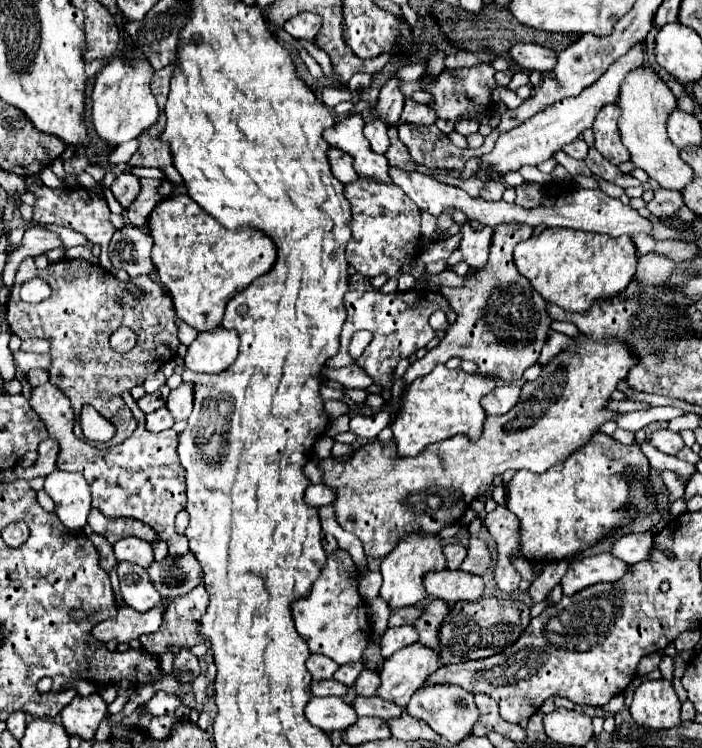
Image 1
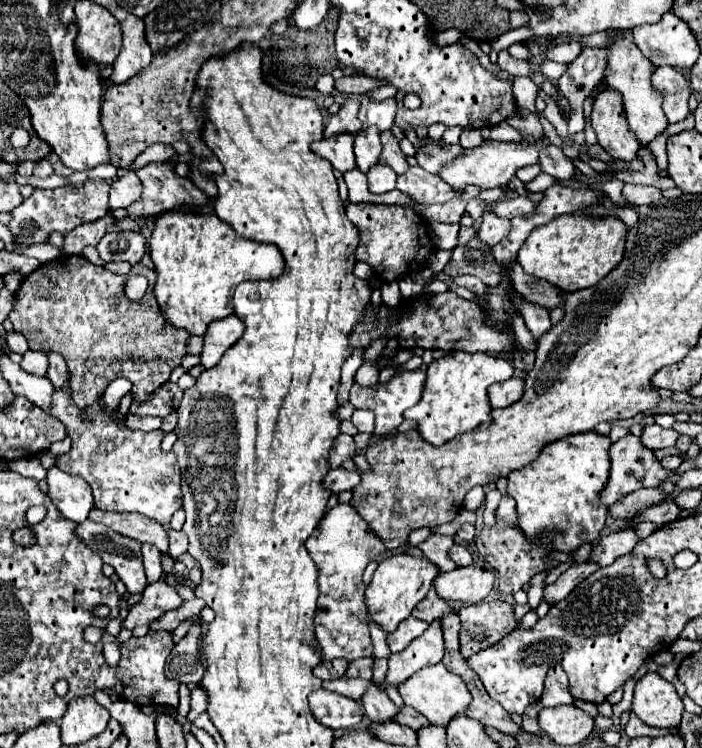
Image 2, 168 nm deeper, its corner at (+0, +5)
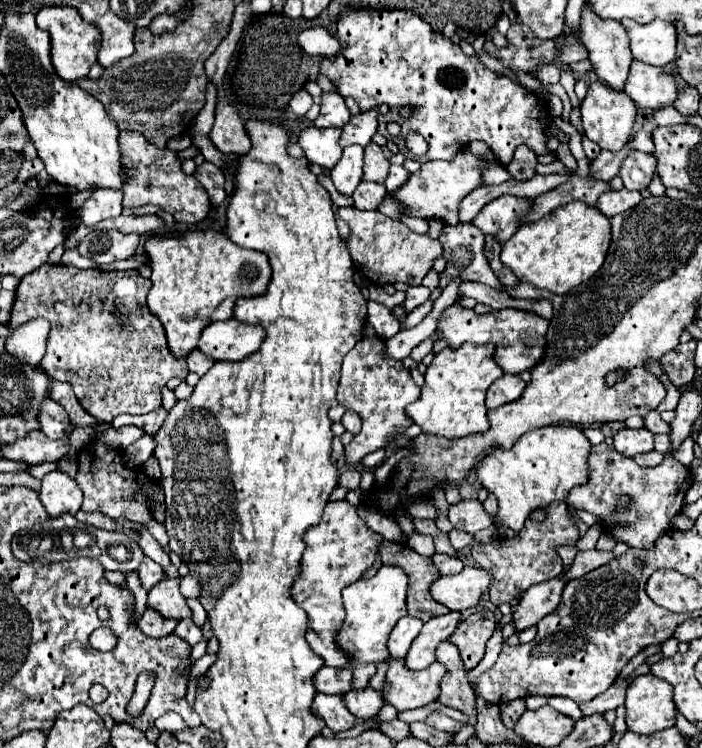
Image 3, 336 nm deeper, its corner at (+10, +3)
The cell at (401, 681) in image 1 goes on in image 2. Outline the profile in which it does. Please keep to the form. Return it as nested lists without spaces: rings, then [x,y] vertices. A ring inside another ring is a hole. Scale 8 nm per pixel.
[[[433,621],[423,635],[411,641],[411,645],[407,645],[399,653],[389,655],[385,683],[391,687],[399,687],[417,671],[441,663],[441,659],[443,659],[443,635],[439,629],[439,621]]]

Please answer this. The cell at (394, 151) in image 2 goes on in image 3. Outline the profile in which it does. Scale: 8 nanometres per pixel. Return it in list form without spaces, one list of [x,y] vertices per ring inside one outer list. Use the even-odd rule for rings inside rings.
[[[373,141],[365,147],[365,165],[363,165],[363,181],[383,183],[389,173],[389,161],[385,159],[381,147]]]

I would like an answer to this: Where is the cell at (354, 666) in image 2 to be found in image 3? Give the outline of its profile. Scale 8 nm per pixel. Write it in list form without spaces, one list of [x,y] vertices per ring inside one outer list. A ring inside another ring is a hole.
[[[365,665],[365,667],[357,667],[357,671],[353,671],[353,689],[365,689],[369,685],[369,679],[375,675],[377,667],[375,665]]]

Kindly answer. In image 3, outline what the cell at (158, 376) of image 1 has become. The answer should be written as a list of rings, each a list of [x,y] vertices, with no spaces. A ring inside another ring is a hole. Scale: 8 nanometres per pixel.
[[[33,431],[25,439],[19,439],[13,445],[1,447],[1,451],[7,459],[37,465],[37,463],[45,463],[45,461],[59,461],[69,451],[69,447],[71,445],[65,439],[53,441],[53,439],[45,437],[45,433]]]

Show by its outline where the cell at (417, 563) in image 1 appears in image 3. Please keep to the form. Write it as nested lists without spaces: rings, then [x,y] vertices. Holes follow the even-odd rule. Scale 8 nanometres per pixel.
[[[383,565],[373,579],[359,579],[343,589],[343,605],[345,605],[345,621],[339,631],[335,631],[335,643],[347,653],[349,667],[365,663],[379,663],[389,659],[387,639],[393,631],[395,623],[407,615],[405,611],[405,595],[407,595],[407,579],[401,569]]]

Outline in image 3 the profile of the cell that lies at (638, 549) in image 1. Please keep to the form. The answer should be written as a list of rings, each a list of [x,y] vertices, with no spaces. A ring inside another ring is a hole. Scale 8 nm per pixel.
[[[591,549],[591,551],[579,551],[575,555],[575,561],[573,561],[573,567],[567,571],[567,579],[579,579],[583,577],[585,573],[601,567],[601,565],[607,565],[615,555],[613,553],[607,553],[607,551],[597,551],[597,549]]]

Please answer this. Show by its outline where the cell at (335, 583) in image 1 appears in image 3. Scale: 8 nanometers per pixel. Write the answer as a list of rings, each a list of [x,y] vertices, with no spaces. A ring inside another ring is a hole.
[[[329,501],[323,513],[323,521],[309,529],[303,535],[307,549],[301,557],[301,569],[291,585],[291,595],[295,603],[305,609],[309,621],[307,621],[307,643],[309,647],[325,659],[325,665],[331,667],[345,667],[349,665],[345,655],[341,655],[341,649],[333,643],[333,631],[341,627],[345,609],[341,601],[343,587],[351,585],[353,581],[359,581],[363,573],[373,565],[377,557],[377,547],[381,541],[381,535],[371,531],[365,521],[357,515],[355,507],[347,501]]]

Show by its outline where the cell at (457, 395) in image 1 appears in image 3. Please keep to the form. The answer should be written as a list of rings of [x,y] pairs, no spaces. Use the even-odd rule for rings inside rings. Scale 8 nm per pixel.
[[[467,343],[461,349],[443,349],[433,357],[425,373],[425,385],[421,397],[407,407],[409,417],[421,427],[423,433],[441,435],[447,439],[465,437],[471,433],[483,433],[489,429],[485,393],[489,385],[503,375],[503,369],[493,359],[495,345],[471,345]]]

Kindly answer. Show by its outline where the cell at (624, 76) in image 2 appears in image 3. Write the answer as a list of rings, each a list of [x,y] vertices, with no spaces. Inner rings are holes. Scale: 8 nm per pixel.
[[[583,5],[583,9],[581,9],[581,31],[579,33],[581,33],[581,43],[589,49],[589,59],[593,63],[593,71],[599,77],[599,81],[613,87],[615,91],[623,91],[633,55],[629,49],[629,37],[625,33],[625,29],[621,27],[621,23],[613,21],[613,19],[601,19],[587,5]]]

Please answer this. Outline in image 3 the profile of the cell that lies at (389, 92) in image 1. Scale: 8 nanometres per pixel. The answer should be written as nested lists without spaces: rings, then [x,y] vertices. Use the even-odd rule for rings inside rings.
[[[377,107],[377,111],[365,111],[365,113],[351,117],[349,123],[343,127],[343,135],[339,139],[341,147],[353,145],[353,143],[365,147],[367,143],[371,143],[375,131],[377,131],[379,113],[381,113],[381,107]]]

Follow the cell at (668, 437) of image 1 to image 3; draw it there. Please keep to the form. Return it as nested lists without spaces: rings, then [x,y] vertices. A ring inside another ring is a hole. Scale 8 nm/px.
[[[621,429],[613,435],[615,449],[627,457],[647,453],[653,449],[653,433],[647,429]]]

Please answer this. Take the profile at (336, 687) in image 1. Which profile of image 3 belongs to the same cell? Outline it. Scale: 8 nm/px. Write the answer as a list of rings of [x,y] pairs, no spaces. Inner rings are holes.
[[[365,687],[361,691],[349,691],[349,695],[345,695],[343,701],[347,703],[349,711],[357,719],[363,719],[363,721],[373,719],[375,725],[379,727],[377,715],[379,715],[379,711],[383,707],[383,693],[381,691],[375,691],[371,687]]]

